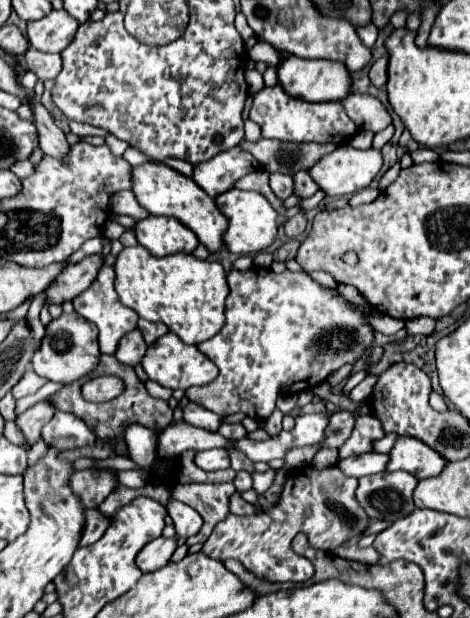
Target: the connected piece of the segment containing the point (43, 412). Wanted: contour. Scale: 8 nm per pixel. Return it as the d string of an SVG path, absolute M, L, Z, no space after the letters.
M39 401L17 417L17 425L25 433L25 439L29 441L29 445L33 445L39 439L41 427L49 421L49 417L53 417L53 413L55 413L55 407L49 401Z

